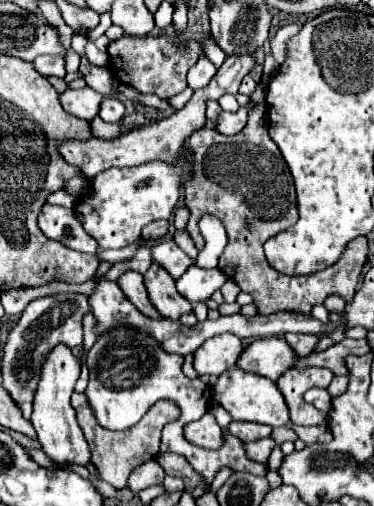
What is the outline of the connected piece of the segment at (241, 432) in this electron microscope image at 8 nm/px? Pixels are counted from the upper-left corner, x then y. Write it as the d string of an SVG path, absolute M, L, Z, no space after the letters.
M231 422L227 426L227 432L231 432L233 436L237 436L243 442L255 442L255 440L271 436L271 426L253 424L253 422Z

